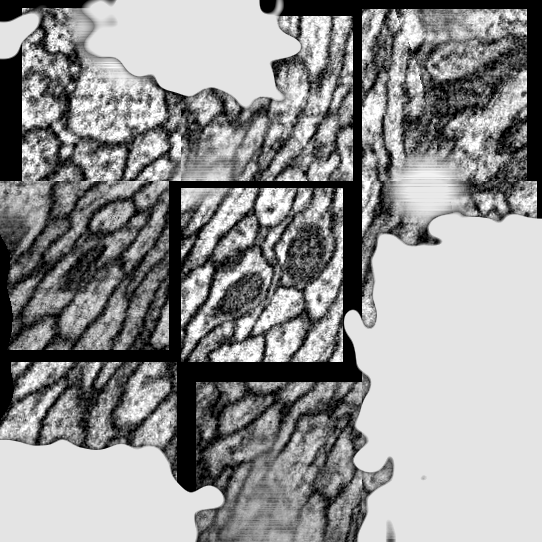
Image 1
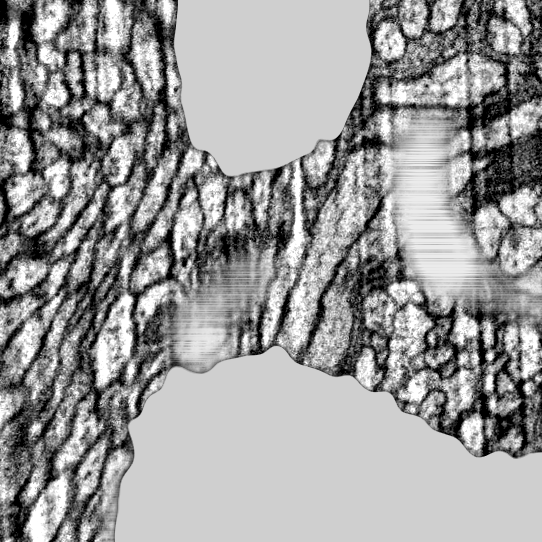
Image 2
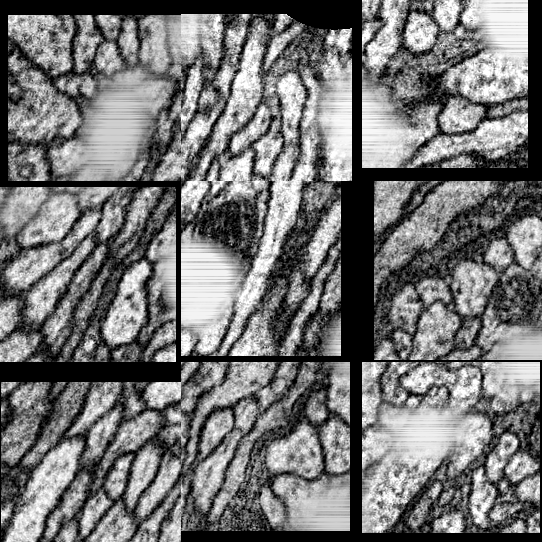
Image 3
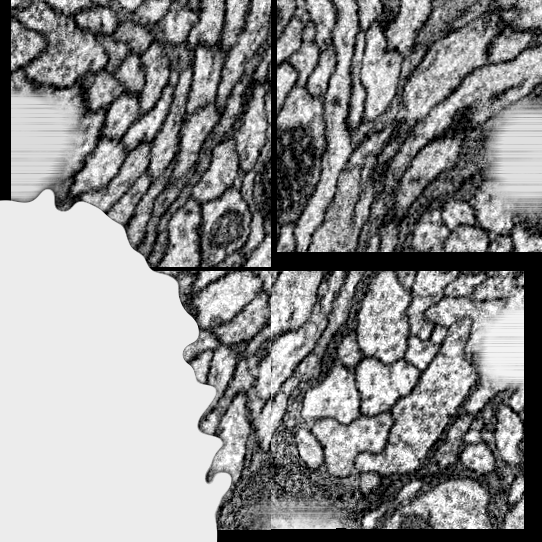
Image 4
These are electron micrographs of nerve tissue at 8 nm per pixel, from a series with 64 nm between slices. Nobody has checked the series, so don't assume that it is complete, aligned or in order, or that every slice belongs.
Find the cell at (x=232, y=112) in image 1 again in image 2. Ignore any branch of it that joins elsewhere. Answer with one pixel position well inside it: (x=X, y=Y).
(x=126, y=106)

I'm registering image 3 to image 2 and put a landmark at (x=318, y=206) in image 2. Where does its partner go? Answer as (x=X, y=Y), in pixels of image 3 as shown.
(x=325, y=190)

